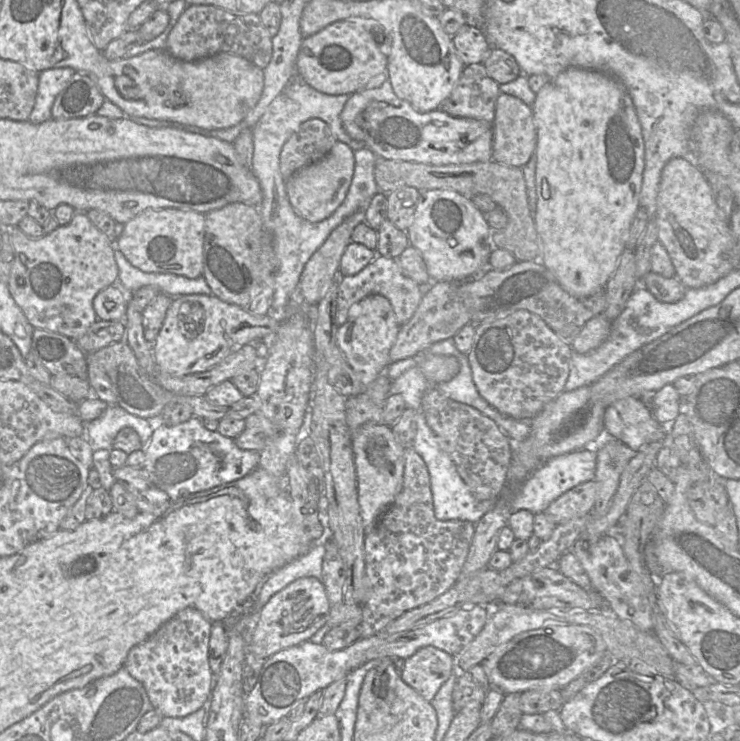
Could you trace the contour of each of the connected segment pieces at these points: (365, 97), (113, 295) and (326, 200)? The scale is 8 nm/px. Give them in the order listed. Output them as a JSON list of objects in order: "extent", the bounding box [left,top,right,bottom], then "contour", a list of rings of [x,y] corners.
[{"extent":[341,80,493,166],"contour":[[[386,80],[374,89],[362,89],[349,96],[341,112],[349,136],[377,155],[434,166],[470,164],[492,160],[493,123],[450,116],[437,109],[421,113],[399,99]]]},{"extent":[93,284,128,321],"contour":[[[112,284],[101,290],[93,300],[96,316],[105,321],[124,321],[128,293],[119,284]]]},{"extent":[285,141,354,223],"contour":[[[336,141],[325,157],[295,172],[285,181],[286,193],[295,213],[311,223],[321,222],[332,215],[347,195],[354,163],[354,151],[348,145]]]}]

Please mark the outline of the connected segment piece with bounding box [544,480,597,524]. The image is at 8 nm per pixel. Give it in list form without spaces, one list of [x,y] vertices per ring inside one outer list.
[[[594,480],[582,483],[553,501],[544,513],[556,524],[588,515],[597,497],[597,484]]]

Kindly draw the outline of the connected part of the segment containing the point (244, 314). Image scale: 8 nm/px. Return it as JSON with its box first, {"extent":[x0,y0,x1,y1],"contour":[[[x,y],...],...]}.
{"extent":[152,294,279,376],"contour":[[[188,294],[172,297],[163,325],[152,343],[157,369],[172,376],[204,372],[234,349],[275,333],[279,321],[269,315],[255,316],[244,308],[214,295]]]}

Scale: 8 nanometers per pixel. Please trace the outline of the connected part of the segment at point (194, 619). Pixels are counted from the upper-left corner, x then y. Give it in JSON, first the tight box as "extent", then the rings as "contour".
{"extent":[124,607,213,717],"contour":[[[188,607],[166,621],[128,653],[124,668],[145,688],[152,707],[163,717],[185,717],[200,709],[211,693],[213,673],[209,665],[212,622]]]}

